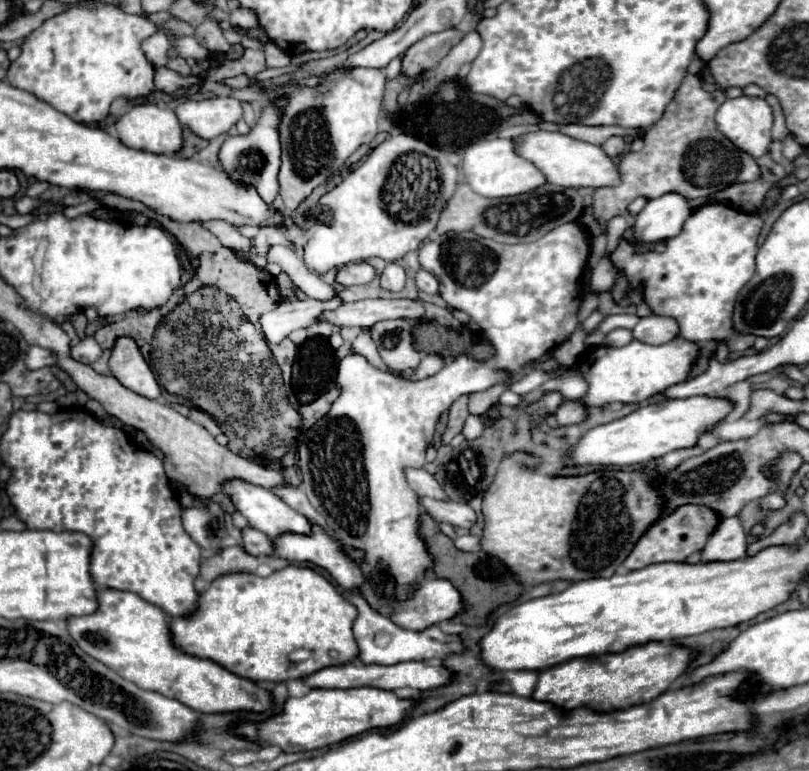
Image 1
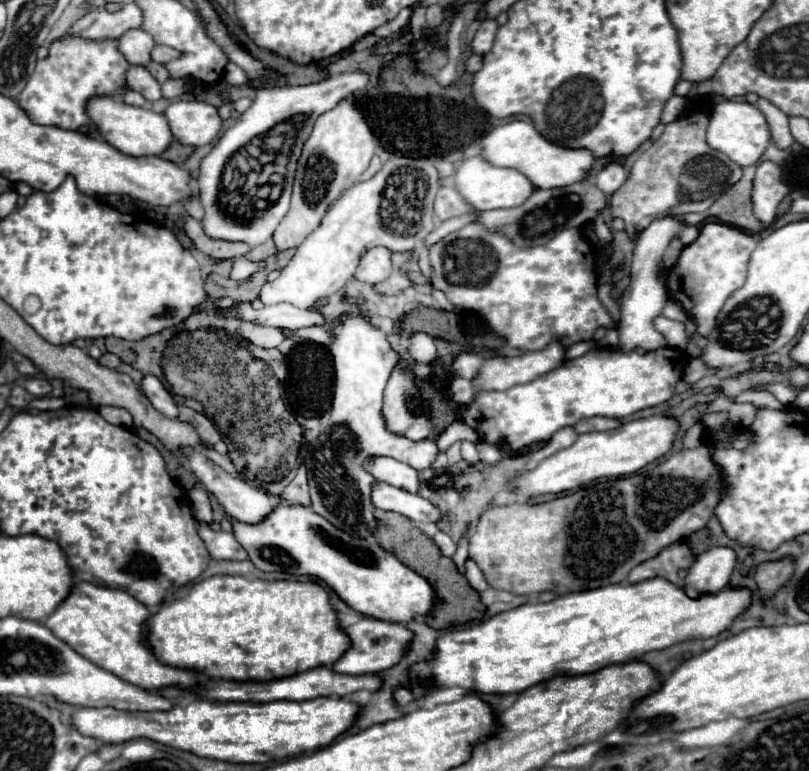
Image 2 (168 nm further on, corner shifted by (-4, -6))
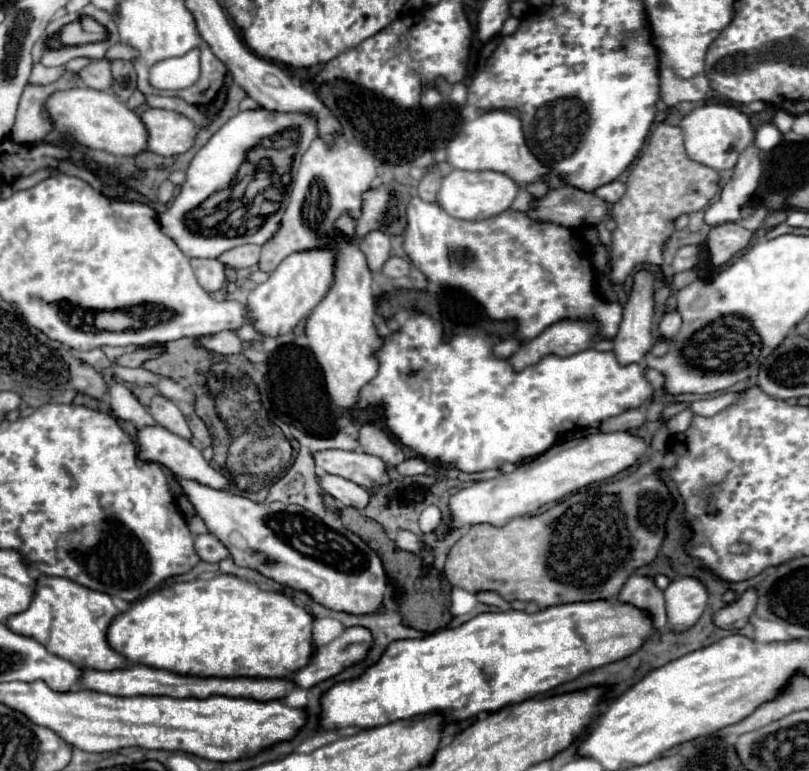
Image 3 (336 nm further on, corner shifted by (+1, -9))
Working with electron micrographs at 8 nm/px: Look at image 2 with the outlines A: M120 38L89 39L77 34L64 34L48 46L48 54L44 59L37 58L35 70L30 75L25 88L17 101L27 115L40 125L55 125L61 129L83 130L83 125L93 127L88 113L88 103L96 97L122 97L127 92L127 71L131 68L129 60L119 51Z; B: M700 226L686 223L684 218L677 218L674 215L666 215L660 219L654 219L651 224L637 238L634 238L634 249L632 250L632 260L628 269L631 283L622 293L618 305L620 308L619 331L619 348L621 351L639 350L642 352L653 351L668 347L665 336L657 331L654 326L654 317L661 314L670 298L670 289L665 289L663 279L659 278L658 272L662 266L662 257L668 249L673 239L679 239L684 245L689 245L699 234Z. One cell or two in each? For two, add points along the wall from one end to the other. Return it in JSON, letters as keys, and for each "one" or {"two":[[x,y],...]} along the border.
{"A":"one","B":"one"}

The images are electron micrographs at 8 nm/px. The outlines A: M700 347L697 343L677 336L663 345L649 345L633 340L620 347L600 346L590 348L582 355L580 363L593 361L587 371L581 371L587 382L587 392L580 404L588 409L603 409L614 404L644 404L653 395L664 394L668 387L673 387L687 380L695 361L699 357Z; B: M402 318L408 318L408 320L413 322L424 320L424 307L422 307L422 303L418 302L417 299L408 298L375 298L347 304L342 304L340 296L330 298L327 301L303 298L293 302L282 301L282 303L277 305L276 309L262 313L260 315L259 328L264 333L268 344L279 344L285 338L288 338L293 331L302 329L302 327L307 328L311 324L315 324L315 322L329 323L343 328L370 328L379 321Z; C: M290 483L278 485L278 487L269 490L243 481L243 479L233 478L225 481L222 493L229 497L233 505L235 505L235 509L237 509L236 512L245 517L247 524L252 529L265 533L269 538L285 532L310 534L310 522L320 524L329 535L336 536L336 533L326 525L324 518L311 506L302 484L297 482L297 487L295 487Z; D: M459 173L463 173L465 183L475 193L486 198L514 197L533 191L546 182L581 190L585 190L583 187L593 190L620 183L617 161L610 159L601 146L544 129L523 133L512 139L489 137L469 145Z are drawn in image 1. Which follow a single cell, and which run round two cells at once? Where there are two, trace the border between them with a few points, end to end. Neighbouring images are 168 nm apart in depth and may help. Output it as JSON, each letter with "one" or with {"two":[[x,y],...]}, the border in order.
{"A":"one","B":{"two":[[341,304],[332,309],[324,310],[316,318],[316,321]]},"C":{"two":[[271,491],[291,507],[310,521]]},"D":{"two":[[510,139],[514,151],[532,162],[546,181]]}}

